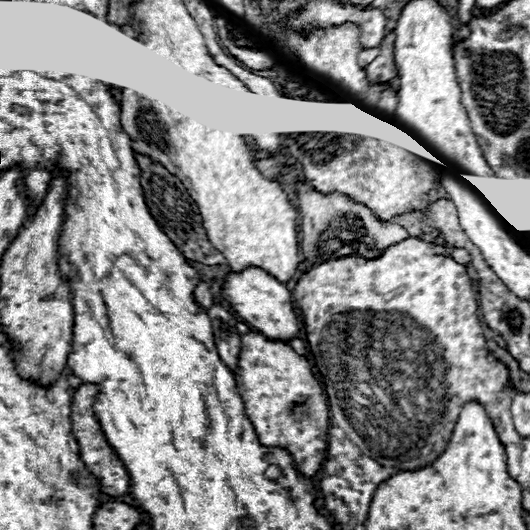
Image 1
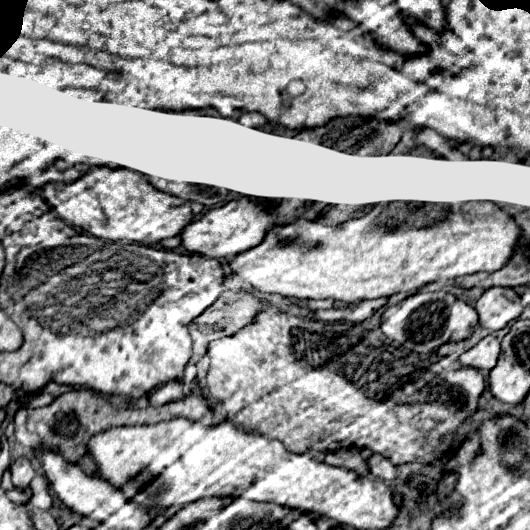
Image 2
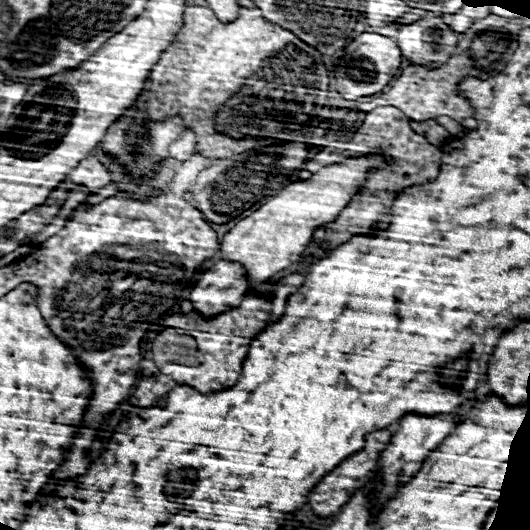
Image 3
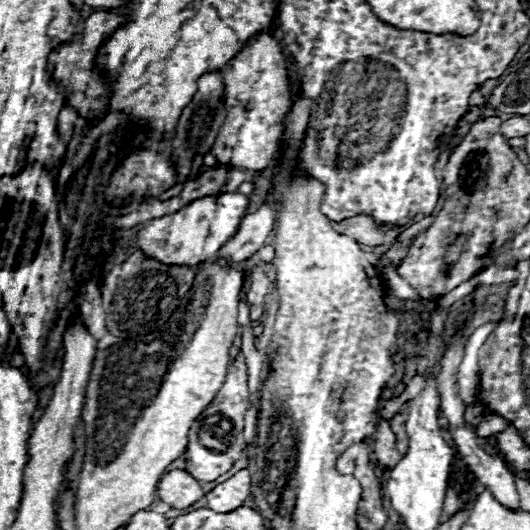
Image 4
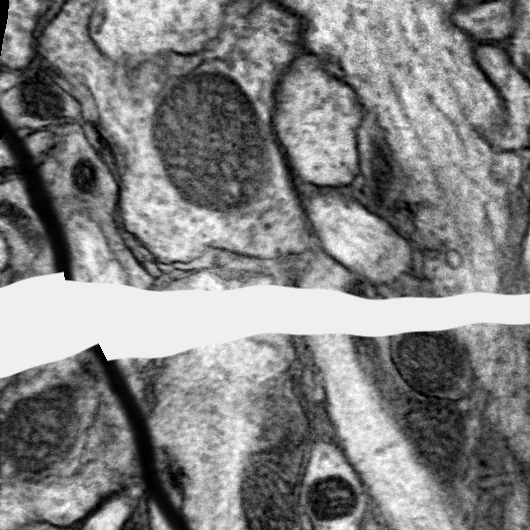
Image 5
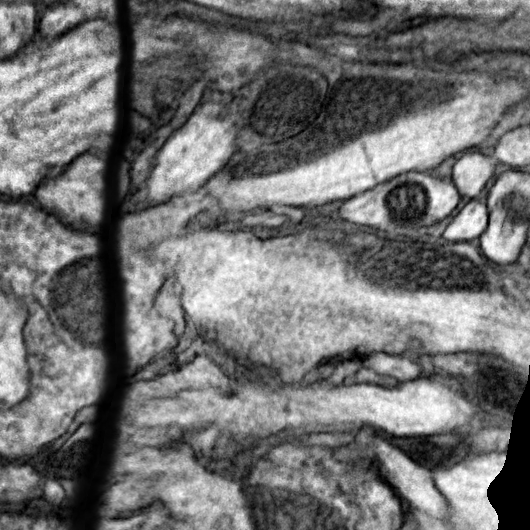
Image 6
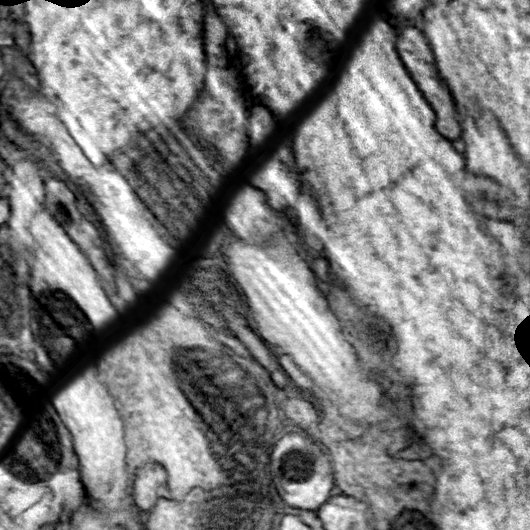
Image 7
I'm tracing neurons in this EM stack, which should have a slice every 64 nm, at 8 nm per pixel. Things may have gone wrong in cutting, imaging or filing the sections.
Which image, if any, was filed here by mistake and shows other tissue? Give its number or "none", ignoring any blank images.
none

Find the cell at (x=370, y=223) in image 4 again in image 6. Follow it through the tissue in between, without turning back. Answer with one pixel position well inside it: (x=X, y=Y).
(x=168, y=301)

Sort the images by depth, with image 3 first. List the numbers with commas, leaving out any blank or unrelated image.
3, 7, 1, 2, 5, 6, 4

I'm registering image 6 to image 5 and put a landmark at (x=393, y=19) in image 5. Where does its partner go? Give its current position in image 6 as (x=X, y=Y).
(x=4, y=110)

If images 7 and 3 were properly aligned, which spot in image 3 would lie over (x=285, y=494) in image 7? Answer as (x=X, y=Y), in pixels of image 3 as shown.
(x=360, y=42)

